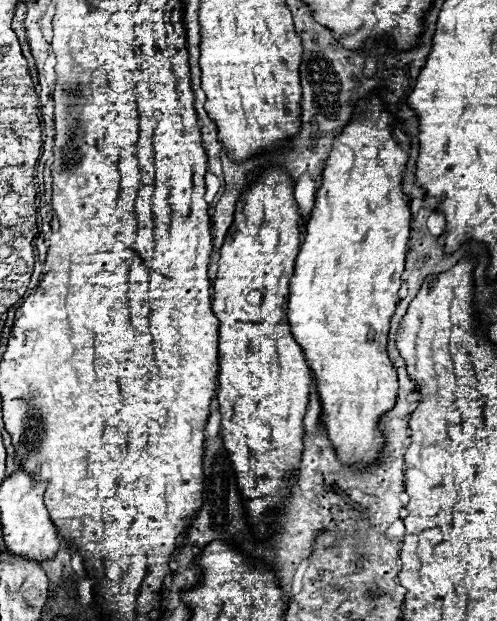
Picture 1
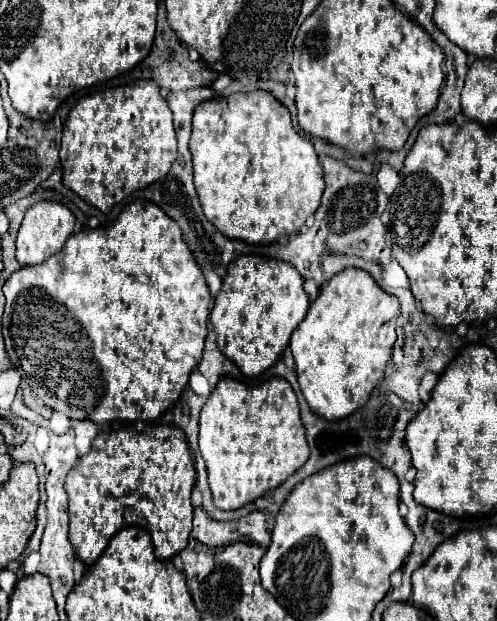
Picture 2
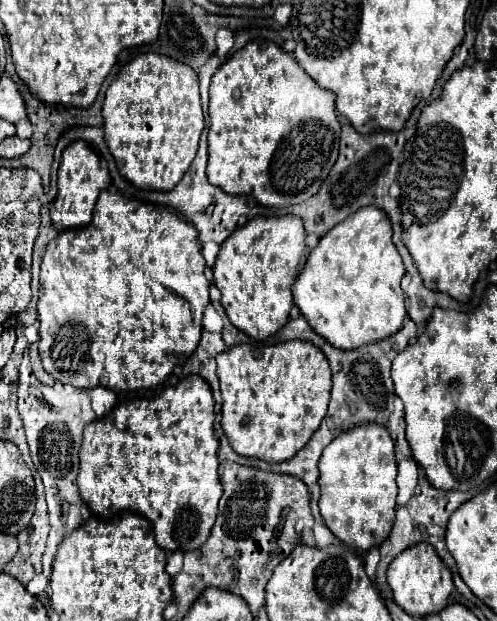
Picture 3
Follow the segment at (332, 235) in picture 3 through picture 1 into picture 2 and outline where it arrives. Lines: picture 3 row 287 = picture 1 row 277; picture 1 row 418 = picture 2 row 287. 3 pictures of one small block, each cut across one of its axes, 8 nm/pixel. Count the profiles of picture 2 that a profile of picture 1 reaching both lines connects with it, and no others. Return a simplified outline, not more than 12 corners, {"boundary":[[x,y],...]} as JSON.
{"boundary":[[358,268],[332,276],[290,338],[316,416],[362,408],[400,302]]}

